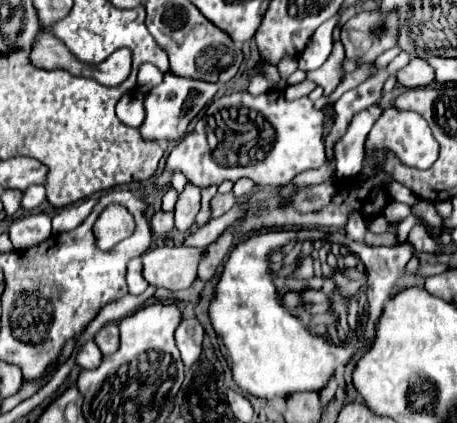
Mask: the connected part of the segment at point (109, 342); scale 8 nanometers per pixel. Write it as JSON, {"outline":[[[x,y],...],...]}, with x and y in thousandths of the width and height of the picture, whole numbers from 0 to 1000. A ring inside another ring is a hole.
{"outline":[[[243,761],[243,766],[225,771],[217,780],[217,790],[208,794],[208,813],[225,832],[225,842],[239,842],[239,837],[256,832],[256,823],[260,823],[260,775],[256,775],[256,761]]]}

